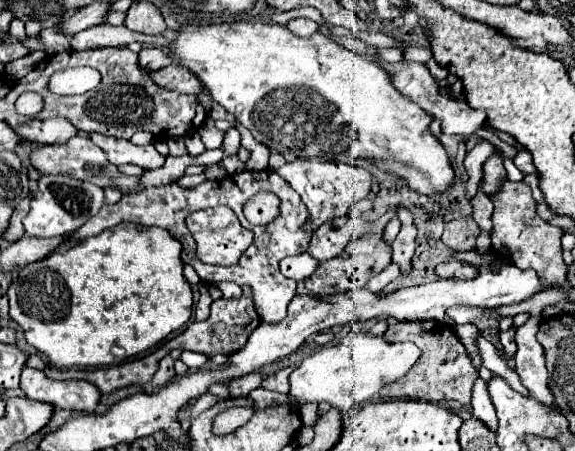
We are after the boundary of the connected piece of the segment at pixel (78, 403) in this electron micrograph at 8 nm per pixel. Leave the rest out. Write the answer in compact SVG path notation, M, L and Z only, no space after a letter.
M25 367L23 369L21 389L25 391L25 395L29 399L51 403L57 409L69 409L69 411L93 413L97 409L99 401L101 401L101 391L93 383L89 383L89 381L57 381L57 379L49 379L43 371L33 369L33 367Z

